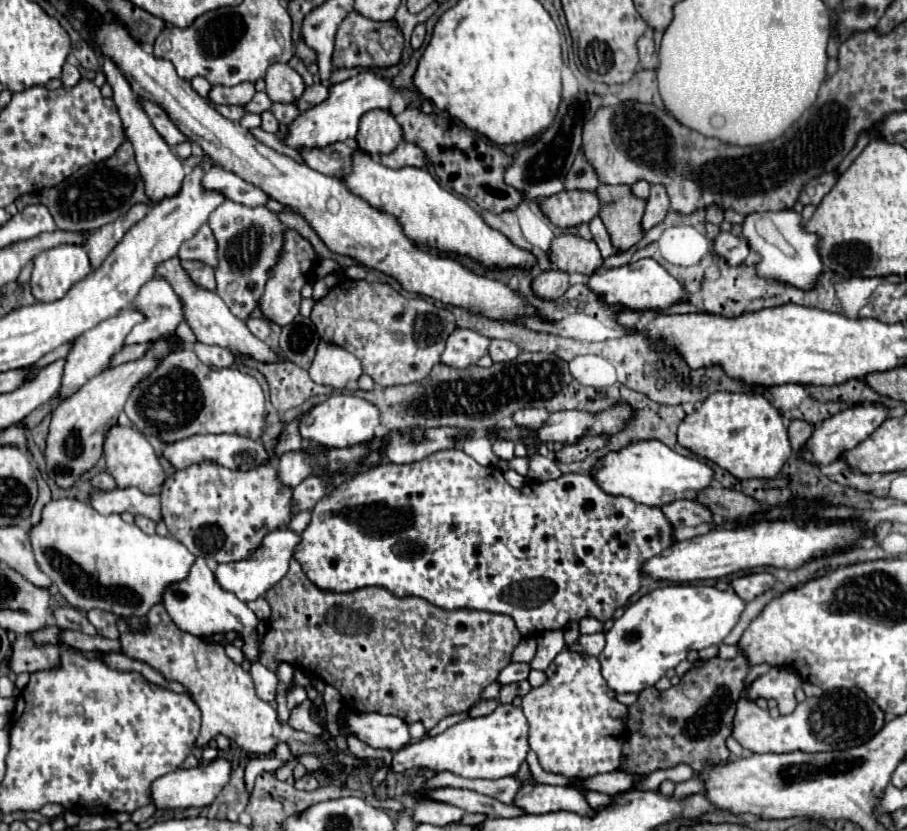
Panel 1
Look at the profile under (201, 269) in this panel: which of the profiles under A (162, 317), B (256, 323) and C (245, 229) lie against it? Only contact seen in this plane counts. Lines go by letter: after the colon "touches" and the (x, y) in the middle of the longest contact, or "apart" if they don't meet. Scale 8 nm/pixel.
A: apart
B: apart
C: touches (214, 279)

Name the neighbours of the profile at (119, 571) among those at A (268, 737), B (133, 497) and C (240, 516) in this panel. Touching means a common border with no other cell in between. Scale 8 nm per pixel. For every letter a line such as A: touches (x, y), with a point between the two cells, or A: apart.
A: touches (153, 606)
B: touches (100, 512)
C: touches (183, 545)

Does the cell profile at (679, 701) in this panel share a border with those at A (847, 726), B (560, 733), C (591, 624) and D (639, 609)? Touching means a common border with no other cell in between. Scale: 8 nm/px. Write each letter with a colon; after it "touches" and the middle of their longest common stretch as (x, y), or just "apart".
A: touches (734, 715)
B: touches (627, 738)
C: apart
D: touches (645, 689)

